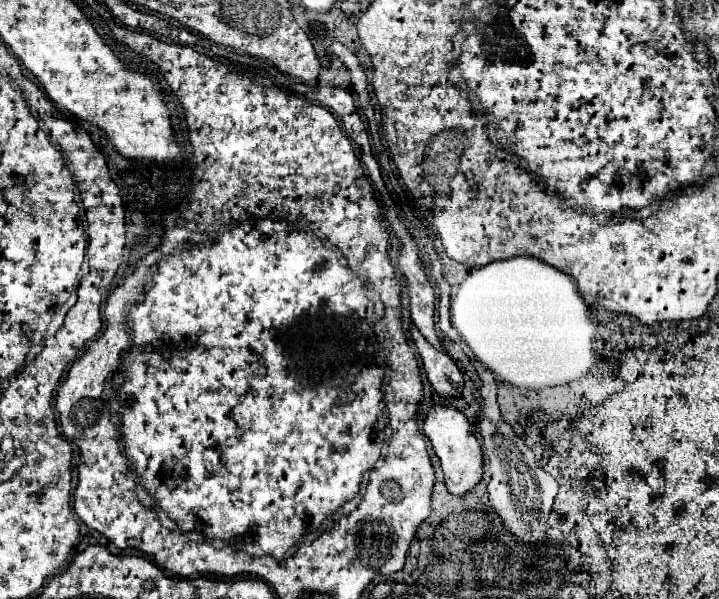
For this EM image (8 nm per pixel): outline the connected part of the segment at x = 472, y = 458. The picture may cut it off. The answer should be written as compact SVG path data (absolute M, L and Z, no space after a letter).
M448 403L430 405L424 417L424 435L430 439L444 471L444 483L450 493L464 495L482 479L482 447L472 433L472 425L468 419Z

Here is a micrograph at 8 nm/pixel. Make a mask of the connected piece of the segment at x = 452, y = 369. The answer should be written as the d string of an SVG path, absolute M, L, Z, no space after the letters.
M410 325L408 331L410 331L412 341L418 349L418 355L422 359L422 367L426 371L430 385L444 397L460 395L464 379L462 379L462 373L456 367L456 363L448 357L448 353L436 349L432 343L428 343L424 339L424 335L420 335L416 325Z

